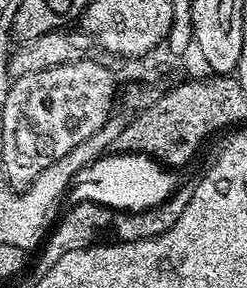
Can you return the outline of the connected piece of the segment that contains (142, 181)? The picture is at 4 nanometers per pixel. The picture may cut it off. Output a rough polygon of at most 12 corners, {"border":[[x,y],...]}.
{"border":[[106,153],[76,173],[70,206],[143,211],[183,181],[145,153]]}

